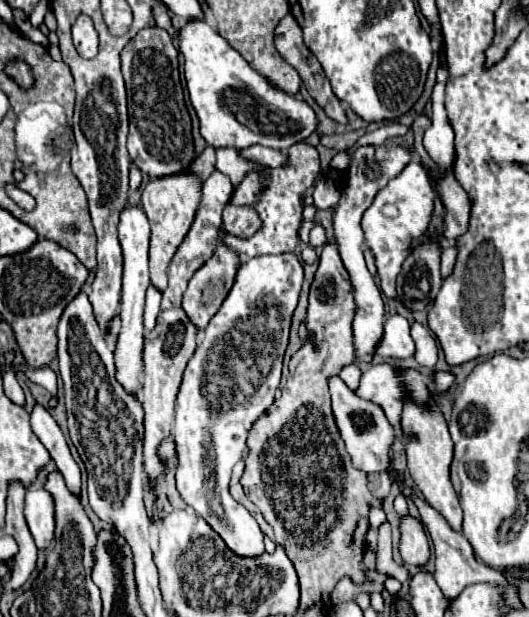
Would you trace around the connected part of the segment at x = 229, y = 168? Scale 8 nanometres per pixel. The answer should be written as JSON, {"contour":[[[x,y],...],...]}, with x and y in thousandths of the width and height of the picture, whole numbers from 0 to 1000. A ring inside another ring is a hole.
{"contour":[[[429,240],[429,243],[410,243],[410,276],[429,282],[440,295],[440,301],[448,301],[459,292],[459,282],[467,282],[467,276],[478,272],[493,272],[493,266],[482,263],[467,263],[459,259],[444,240]]]}

